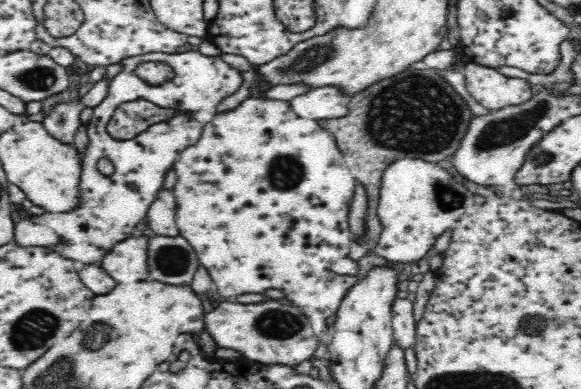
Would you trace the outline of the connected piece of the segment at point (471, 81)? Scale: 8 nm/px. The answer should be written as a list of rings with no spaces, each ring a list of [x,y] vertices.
[[[468,62],[462,71],[470,95],[490,111],[520,106],[534,95],[527,80],[506,77],[492,67]]]

